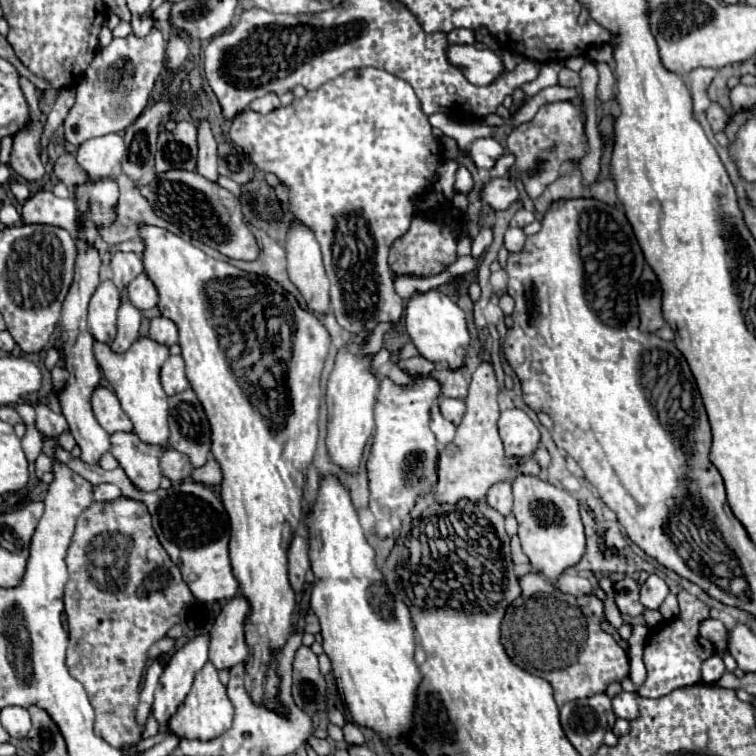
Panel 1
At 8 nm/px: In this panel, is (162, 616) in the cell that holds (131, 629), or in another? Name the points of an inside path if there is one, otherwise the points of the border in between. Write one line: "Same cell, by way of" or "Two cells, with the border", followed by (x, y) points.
Same cell, by way of (153, 634)

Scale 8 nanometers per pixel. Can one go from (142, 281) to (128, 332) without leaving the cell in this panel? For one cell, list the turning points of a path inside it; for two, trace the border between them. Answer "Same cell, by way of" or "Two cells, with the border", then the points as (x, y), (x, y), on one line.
Two cells, with the border (126, 291), (128, 301), (135, 308), (137, 308), (137, 310), (140, 310), (144, 315)

